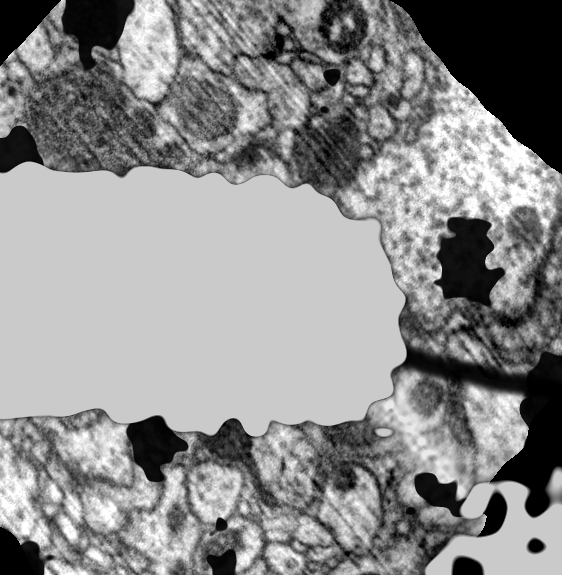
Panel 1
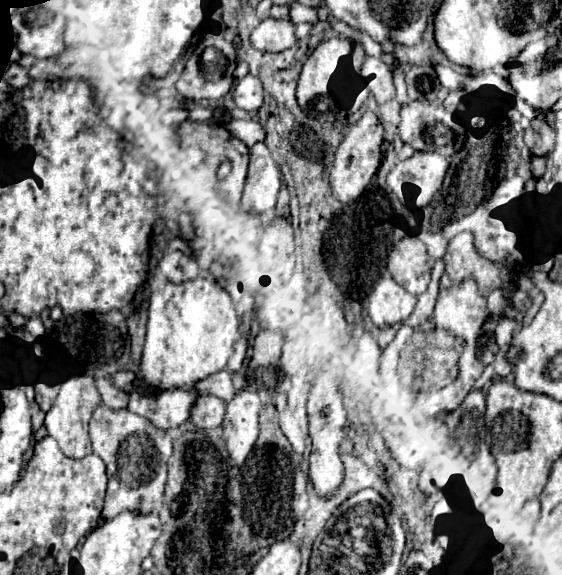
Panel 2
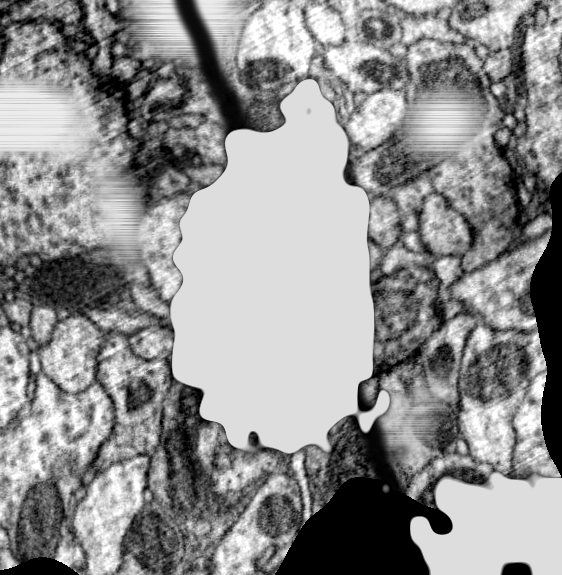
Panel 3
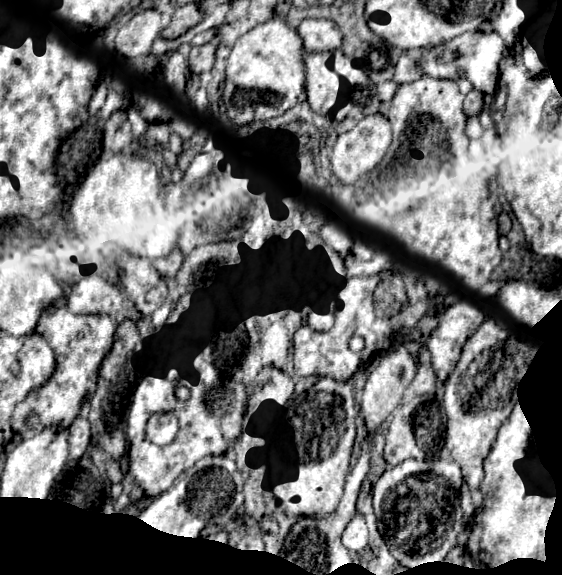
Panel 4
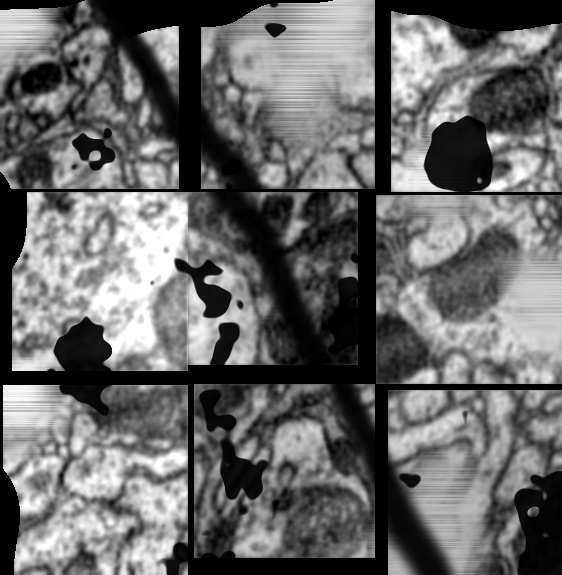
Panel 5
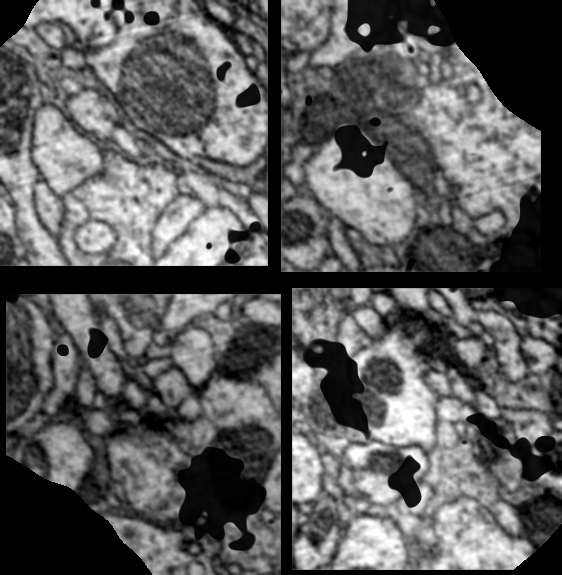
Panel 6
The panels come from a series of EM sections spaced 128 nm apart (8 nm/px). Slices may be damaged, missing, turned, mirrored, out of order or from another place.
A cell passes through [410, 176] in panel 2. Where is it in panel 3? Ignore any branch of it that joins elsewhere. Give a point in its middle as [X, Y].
[376, 119]

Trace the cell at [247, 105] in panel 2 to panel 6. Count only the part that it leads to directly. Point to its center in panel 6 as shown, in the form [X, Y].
[452, 409]

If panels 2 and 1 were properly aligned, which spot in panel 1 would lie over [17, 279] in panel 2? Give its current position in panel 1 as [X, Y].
[420, 141]

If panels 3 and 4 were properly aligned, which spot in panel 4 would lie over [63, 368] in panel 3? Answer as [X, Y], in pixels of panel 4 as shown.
[12, 317]

